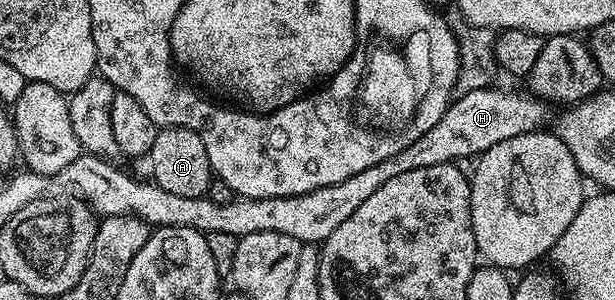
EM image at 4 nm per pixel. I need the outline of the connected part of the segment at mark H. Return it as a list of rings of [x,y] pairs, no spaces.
[[[490,88],[487,90],[472,90],[466,94],[454,97],[450,102],[447,112],[443,112],[443,120],[435,124],[433,128],[415,140],[415,144],[408,144],[403,148],[403,152],[395,152],[395,156],[387,156],[387,160],[379,160],[372,168],[367,168],[364,172],[357,172],[347,180],[339,184],[331,184],[327,188],[315,188],[315,192],[307,192],[303,196],[287,196],[286,198],[239,198],[234,197],[231,204],[215,204],[215,200],[210,198],[188,198],[187,196],[175,196],[175,192],[167,192],[159,188],[157,183],[152,180],[139,182],[129,174],[124,174],[117,166],[112,166],[112,161],[96,154],[81,153],[74,162],[67,164],[59,175],[60,181],[63,180],[70,186],[72,193],[76,197],[84,200],[89,209],[98,216],[110,218],[120,214],[133,214],[149,223],[150,227],[174,226],[175,228],[191,228],[198,230],[200,234],[206,235],[211,232],[227,232],[237,239],[247,236],[251,232],[283,232],[287,236],[295,236],[303,244],[320,244],[325,241],[359,204],[364,204],[374,192],[387,180],[392,180],[394,176],[399,176],[402,172],[411,172],[415,168],[431,168],[431,164],[443,164],[451,162],[460,163],[460,158],[476,159],[487,148],[495,148],[495,144],[503,144],[503,140],[511,140],[511,136],[523,136],[531,134],[542,129],[541,126],[548,116],[550,107],[541,99],[528,92],[520,94],[517,90],[497,90]]]

